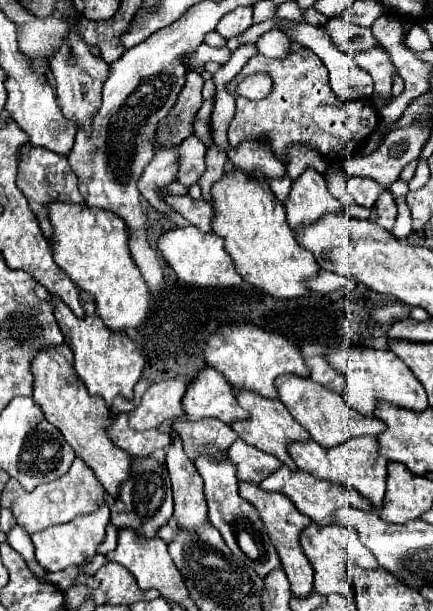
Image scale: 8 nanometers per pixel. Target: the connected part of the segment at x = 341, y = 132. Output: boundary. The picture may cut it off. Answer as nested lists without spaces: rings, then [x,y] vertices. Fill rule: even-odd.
[[[301,48],[299,52],[291,52],[281,60],[265,58],[261,54],[249,58],[245,68],[233,78],[227,86],[227,92],[235,96],[237,112],[229,124],[229,146],[237,148],[245,140],[263,140],[271,146],[275,156],[285,162],[287,148],[293,144],[305,144],[317,150],[325,158],[335,158],[345,150],[355,150],[361,138],[367,138],[375,132],[379,124],[379,116],[375,110],[375,102],[371,98],[359,102],[341,102],[329,85],[328,70],[325,64],[309,50]],[[251,74],[267,74],[273,80],[273,90],[263,100],[249,100],[237,96],[237,84]]]

